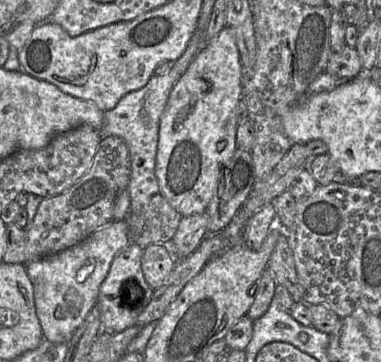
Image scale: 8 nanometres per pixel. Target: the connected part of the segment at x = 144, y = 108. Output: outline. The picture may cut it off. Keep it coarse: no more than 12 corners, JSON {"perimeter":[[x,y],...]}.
{"perimeter":[[196,26],[166,74],[104,112],[102,136],[129,149],[130,213],[160,194],[160,117],[172,88],[207,45]]}

